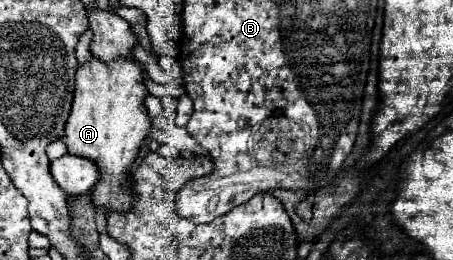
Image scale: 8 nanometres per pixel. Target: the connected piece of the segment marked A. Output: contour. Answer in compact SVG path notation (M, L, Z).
M91 59L91 63L77 71L75 97L63 141L69 155L91 159L99 167L99 181L93 187L91 203L103 211L123 213L135 205L135 193L129 189L129 169L151 129L151 119L143 103L147 87L141 75L141 63L129 63L129 59L119 59L117 63L97 63L97 59Z

